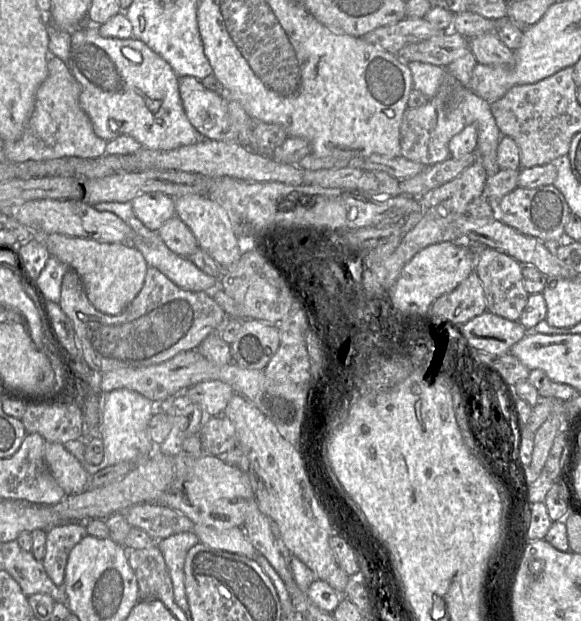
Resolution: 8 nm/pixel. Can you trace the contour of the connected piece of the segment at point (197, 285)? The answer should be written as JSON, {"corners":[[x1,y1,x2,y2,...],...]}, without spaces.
{"corners":[[100,202,93,207,98,211,110,212,121,218,136,233,136,248,142,253,148,267,155,268,169,278,180,288,189,291,212,292,218,287,218,279,207,275,197,268,189,258,174,254,163,242,157,231,151,231,136,217,132,203,128,202]]}

